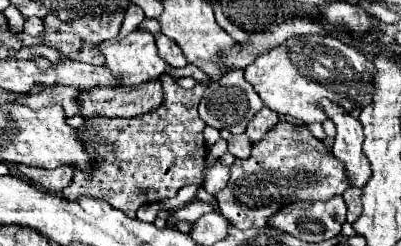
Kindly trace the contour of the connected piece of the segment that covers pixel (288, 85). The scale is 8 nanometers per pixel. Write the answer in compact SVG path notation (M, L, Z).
M332 35L290 37L282 45L260 53L244 73L266 107L276 113L288 113L306 125L324 123L328 119L318 105L324 97L338 103L346 113L352 113L356 107L366 107L374 93L374 63L368 61L362 51Z

